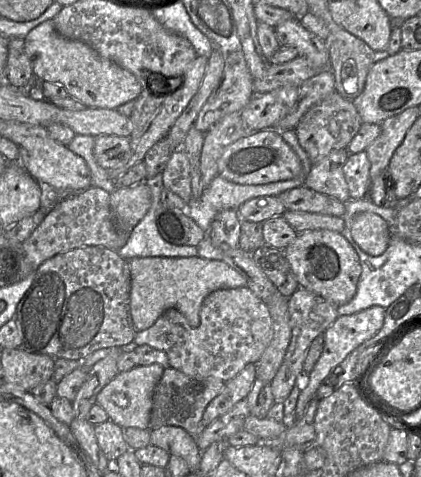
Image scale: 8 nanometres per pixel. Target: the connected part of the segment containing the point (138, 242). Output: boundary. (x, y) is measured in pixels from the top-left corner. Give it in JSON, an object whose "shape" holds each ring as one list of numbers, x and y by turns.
{"shape":[[163,173,148,179,146,183,151,191,151,207,131,232,127,243,117,251,118,255,127,261,145,257,184,258,197,256,198,248,196,246,169,243,158,230,156,213,161,204,161,192,164,189]]}

